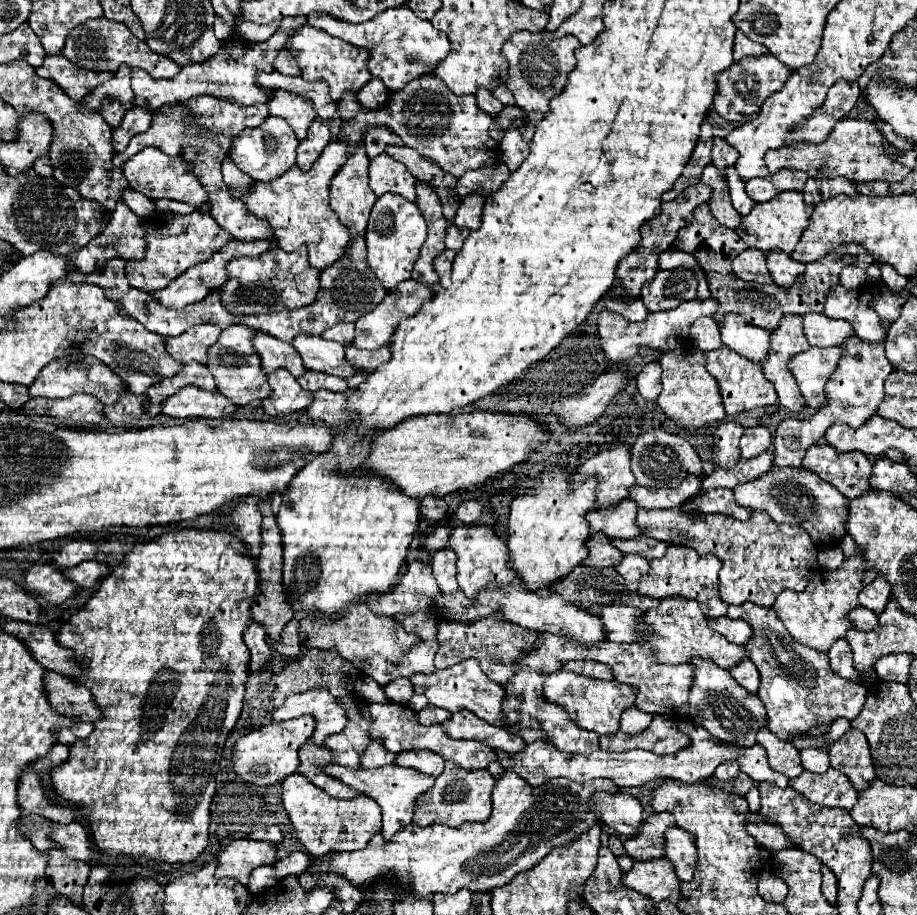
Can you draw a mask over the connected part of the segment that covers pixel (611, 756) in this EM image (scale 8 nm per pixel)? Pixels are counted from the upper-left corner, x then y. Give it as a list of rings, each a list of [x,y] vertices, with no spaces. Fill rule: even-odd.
[[[690,719],[679,720],[677,724],[682,732],[690,736],[692,744],[688,748],[676,752],[676,754],[670,754],[670,756],[658,756],[658,754],[646,752],[646,750],[628,750],[628,752],[620,752],[620,754],[596,750],[596,752],[590,752],[588,756],[584,756],[584,754],[570,756],[568,752],[554,748],[554,744],[550,744],[546,740],[536,740],[534,744],[528,744],[518,754],[508,754],[508,752],[496,752],[496,754],[498,754],[498,762],[506,770],[516,772],[532,788],[534,786],[538,788],[546,780],[552,780],[558,776],[564,776],[564,778],[574,780],[574,782],[586,782],[586,780],[594,780],[594,778],[610,778],[618,786],[642,786],[654,778],[676,778],[676,780],[682,780],[686,784],[694,784],[698,780],[712,776],[716,766],[726,762],[726,760],[738,760],[740,770],[746,772],[756,782],[772,782],[780,788],[786,788],[790,784],[790,780],[786,776],[782,776],[780,772],[774,772],[768,766],[766,750],[760,744],[756,744],[752,748],[740,748],[734,744],[726,744],[722,740],[714,740],[714,736],[710,736],[702,726],[694,724],[694,721]]]

